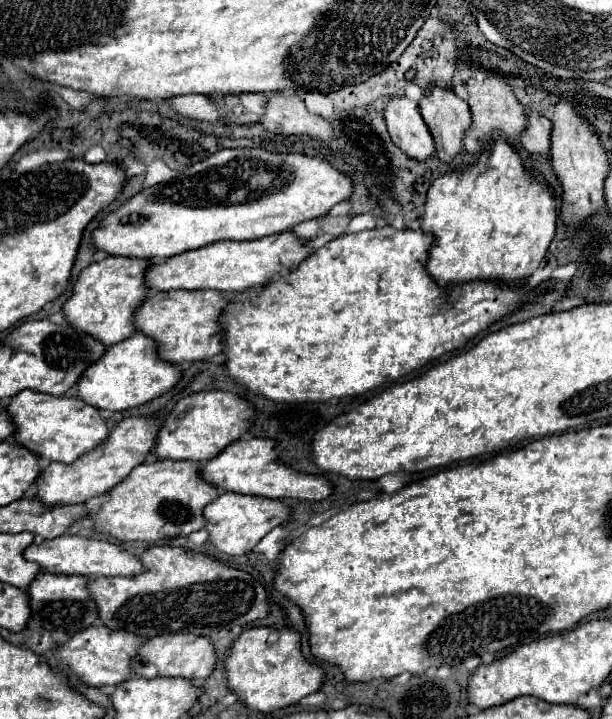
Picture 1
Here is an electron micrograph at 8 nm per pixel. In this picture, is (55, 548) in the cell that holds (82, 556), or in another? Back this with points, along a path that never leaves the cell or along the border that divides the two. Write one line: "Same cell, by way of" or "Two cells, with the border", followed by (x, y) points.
Same cell, by way of (81, 547)

